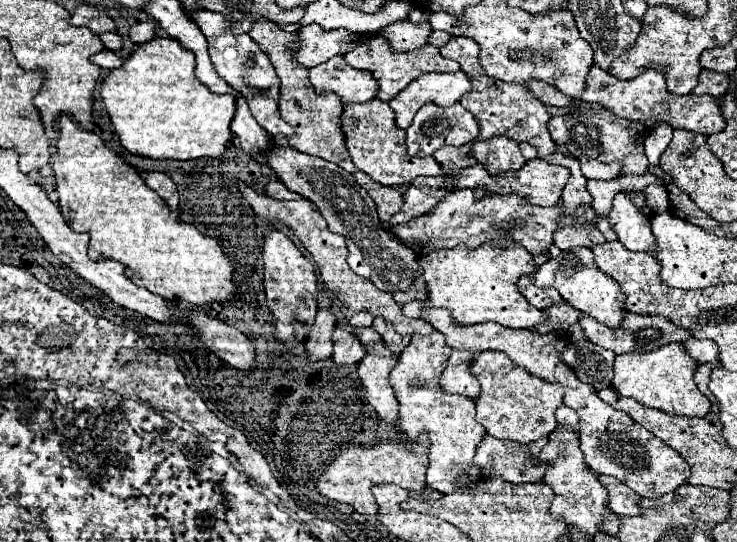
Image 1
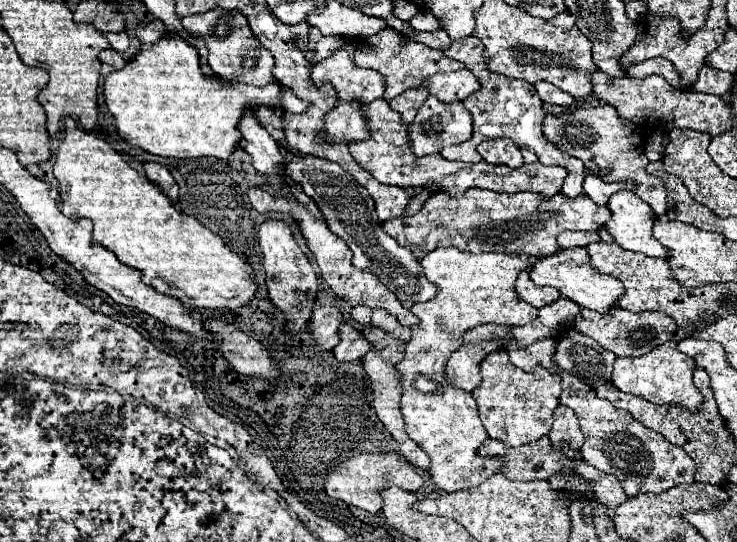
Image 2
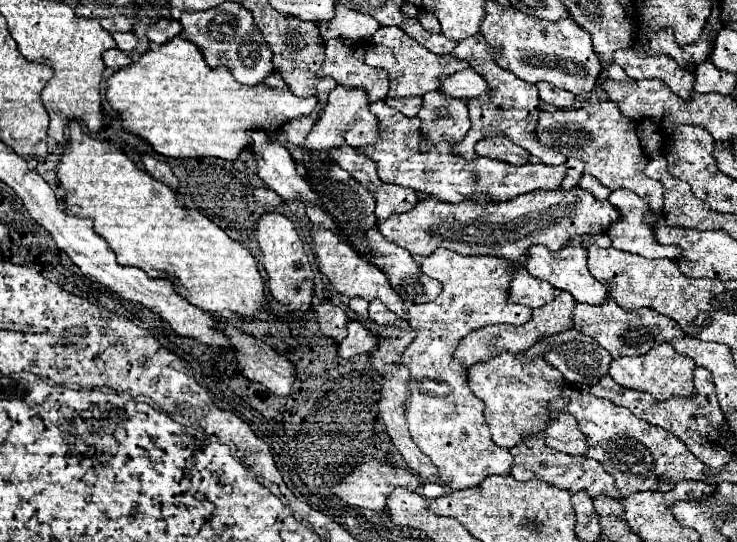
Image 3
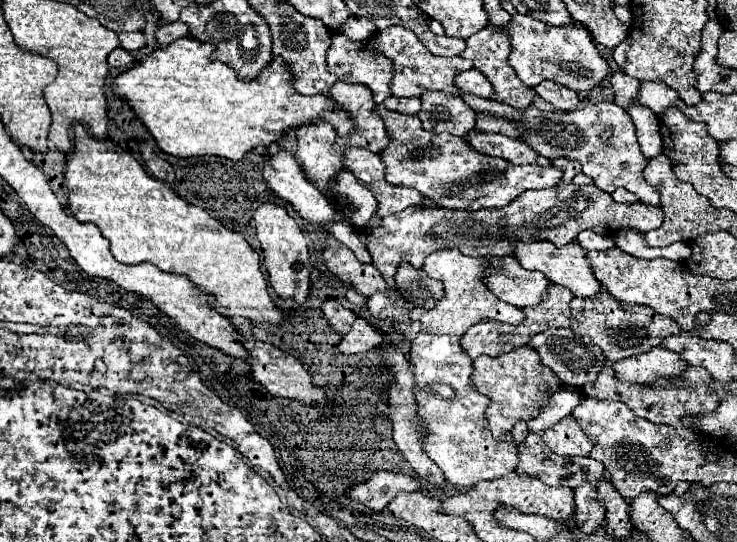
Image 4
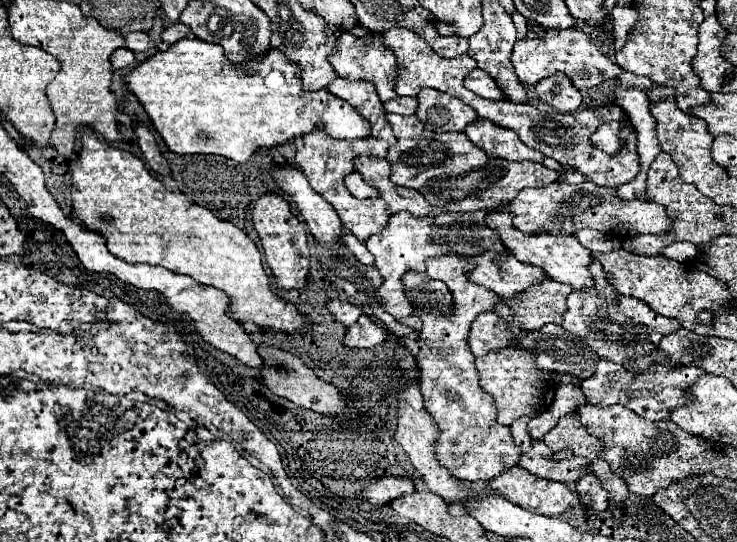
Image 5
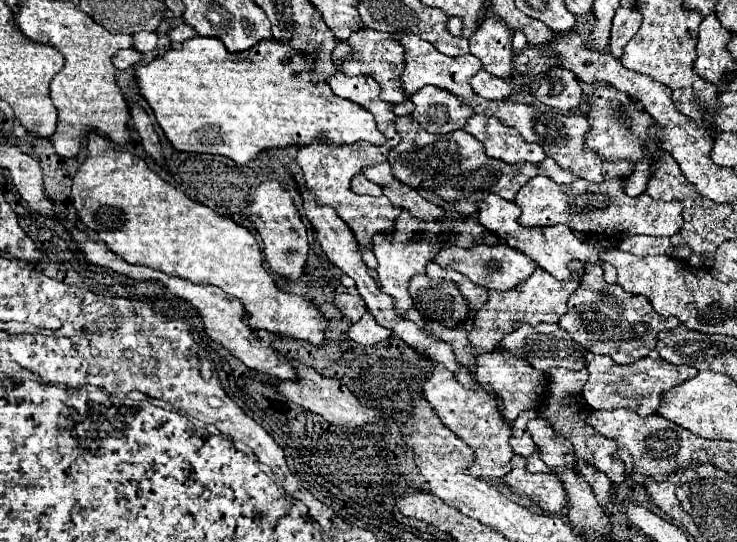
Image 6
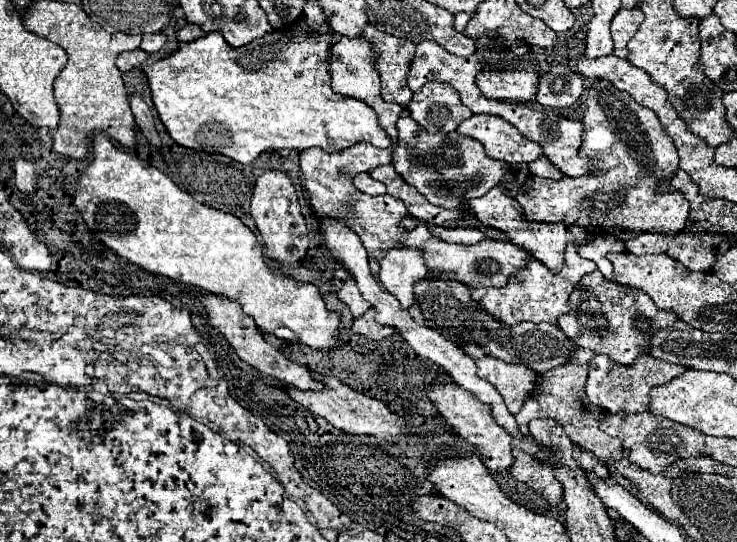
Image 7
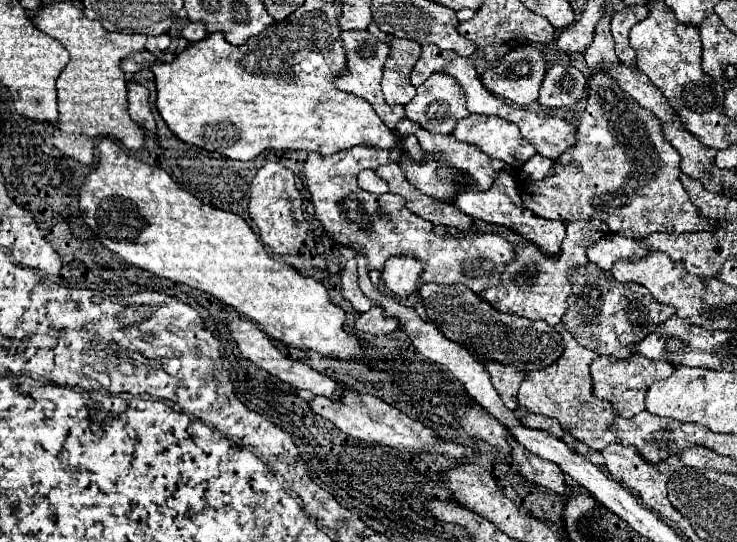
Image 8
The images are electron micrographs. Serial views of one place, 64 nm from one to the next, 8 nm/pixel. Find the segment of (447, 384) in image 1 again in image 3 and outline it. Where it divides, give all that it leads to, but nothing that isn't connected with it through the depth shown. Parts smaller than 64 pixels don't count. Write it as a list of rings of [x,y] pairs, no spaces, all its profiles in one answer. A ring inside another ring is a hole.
[[[558,292],[558,296],[536,308],[530,322],[522,324],[522,326],[508,326],[508,324],[496,324],[496,326],[484,326],[484,328],[478,328],[478,330],[472,330],[462,342],[460,346],[456,348],[456,354],[454,358],[468,370],[472,364],[478,364],[478,362],[484,362],[484,360],[490,360],[492,356],[500,354],[500,352],[510,352],[510,354],[518,354],[518,352],[524,352],[528,350],[532,344],[536,344],[538,340],[542,340],[544,336],[552,336],[556,332],[564,332],[564,330],[570,330],[572,328],[572,310],[576,306],[576,300],[568,294],[568,292]]]

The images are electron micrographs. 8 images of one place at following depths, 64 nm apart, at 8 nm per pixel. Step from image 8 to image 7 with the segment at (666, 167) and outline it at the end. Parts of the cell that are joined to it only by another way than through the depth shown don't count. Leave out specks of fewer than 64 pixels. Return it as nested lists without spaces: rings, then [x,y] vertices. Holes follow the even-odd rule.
[[[596,80],[592,88],[588,90],[588,110],[582,118],[584,122],[584,132],[582,132],[582,146],[580,146],[580,156],[590,156],[594,168],[598,168],[598,174],[582,176],[582,178],[562,178],[562,180],[548,180],[548,178],[538,178],[532,176],[524,182],[524,186],[518,190],[514,196],[522,210],[524,216],[532,222],[562,222],[566,226],[589,227],[598,226],[607,234],[614,234],[626,240],[630,234],[678,234],[684,230],[688,214],[690,214],[690,204],[680,192],[670,192],[670,194],[656,194],[656,184],[664,176],[670,178],[678,170],[678,154],[668,140],[670,136],[664,132],[658,116],[636,104],[632,96],[626,92],[620,92],[612,88],[608,80]]]

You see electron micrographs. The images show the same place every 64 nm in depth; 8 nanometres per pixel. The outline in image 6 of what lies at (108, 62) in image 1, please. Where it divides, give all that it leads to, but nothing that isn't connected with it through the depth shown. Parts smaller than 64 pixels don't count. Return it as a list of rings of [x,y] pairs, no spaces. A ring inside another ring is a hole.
[[[133,48],[122,49],[120,52],[116,52],[116,56],[112,58],[112,62],[114,62],[114,66],[118,70],[125,70],[137,64],[142,58],[143,54]]]

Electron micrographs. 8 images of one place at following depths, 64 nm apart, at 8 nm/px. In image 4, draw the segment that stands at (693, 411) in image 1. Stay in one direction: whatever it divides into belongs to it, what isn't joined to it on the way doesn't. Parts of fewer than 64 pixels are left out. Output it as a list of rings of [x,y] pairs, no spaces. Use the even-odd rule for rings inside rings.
[[[656,346],[646,354],[618,360],[612,364],[612,368],[620,382],[658,386],[660,378],[680,378],[682,372],[688,368],[688,362],[684,362],[678,354],[672,354],[668,348]]]

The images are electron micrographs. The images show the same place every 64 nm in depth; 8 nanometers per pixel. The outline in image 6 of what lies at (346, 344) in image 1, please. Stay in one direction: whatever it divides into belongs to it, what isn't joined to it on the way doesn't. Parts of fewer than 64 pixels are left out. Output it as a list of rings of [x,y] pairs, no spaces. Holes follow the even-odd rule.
[[[364,314],[356,324],[350,326],[348,330],[348,338],[358,342],[358,344],[364,344],[364,346],[374,346],[382,340],[386,340],[392,332],[380,324],[376,324],[374,316],[372,314]]]

